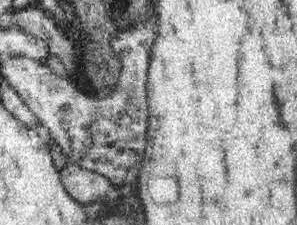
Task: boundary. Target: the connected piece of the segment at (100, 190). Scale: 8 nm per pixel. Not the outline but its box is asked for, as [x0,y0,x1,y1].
[59,165,113,205]

